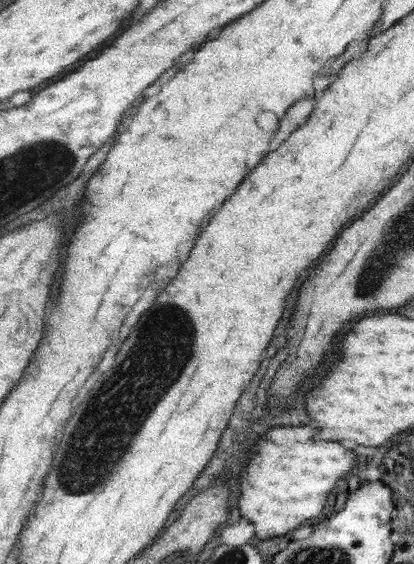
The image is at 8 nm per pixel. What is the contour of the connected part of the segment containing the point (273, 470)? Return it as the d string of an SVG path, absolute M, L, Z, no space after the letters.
M275 427L265 437L259 439L259 451L255 453L253 459L249 459L249 465L243 469L243 477L241 477L243 497L239 501L241 513L243 513L243 517L249 517L255 523L257 538L281 537L281 535L301 527L307 519L319 517L325 511L325 501L337 489L337 483L341 479L345 479L355 465L357 465L357 455L341 443L319 439L319 429Z

